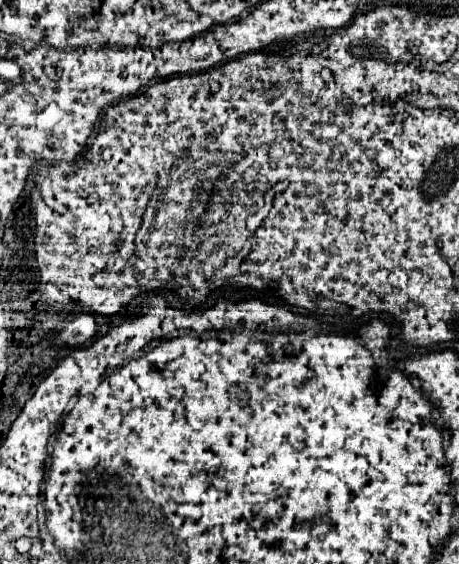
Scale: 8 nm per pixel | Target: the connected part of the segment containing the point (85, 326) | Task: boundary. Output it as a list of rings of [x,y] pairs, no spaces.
[[[77,314],[57,336],[55,346],[81,346],[95,334],[95,314]]]

